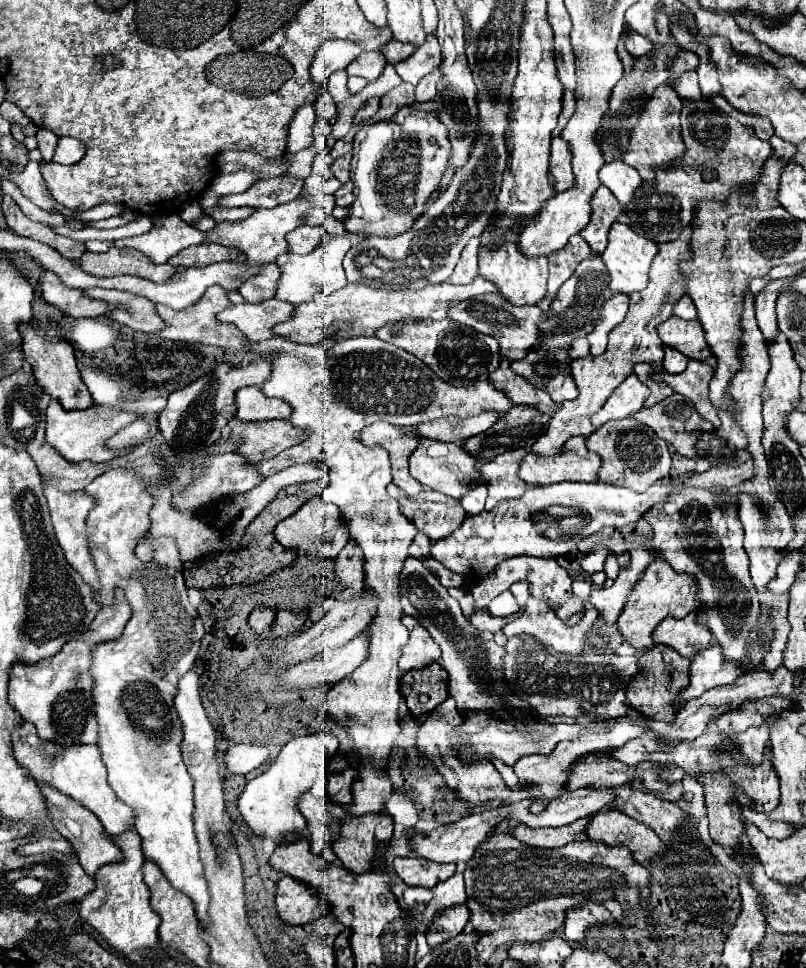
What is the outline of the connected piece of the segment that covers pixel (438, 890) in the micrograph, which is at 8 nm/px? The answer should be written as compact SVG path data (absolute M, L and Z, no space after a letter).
M455 873L449 881L443 881L441 885L435 885L433 889L433 899L427 903L425 913L419 915L419 923L423 929L427 929L429 921L437 917L437 913L449 905L463 905L467 895L465 895L465 885L463 885L463 873Z

